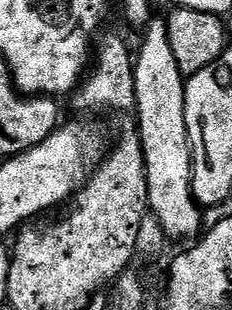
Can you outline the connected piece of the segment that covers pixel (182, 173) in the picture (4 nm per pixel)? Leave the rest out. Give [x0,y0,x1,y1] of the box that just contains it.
[134,21,203,239]

